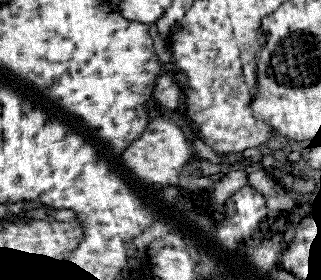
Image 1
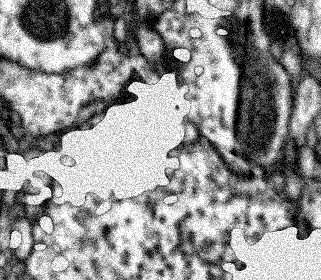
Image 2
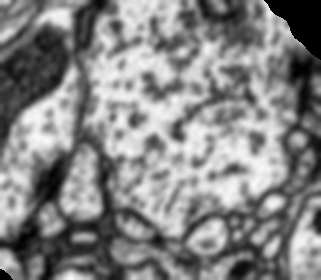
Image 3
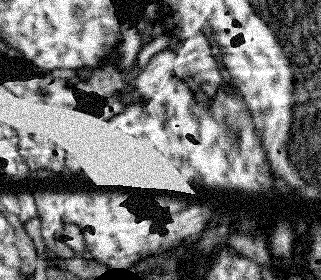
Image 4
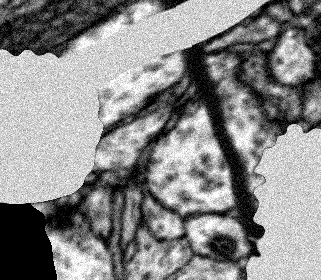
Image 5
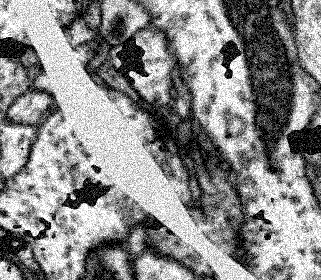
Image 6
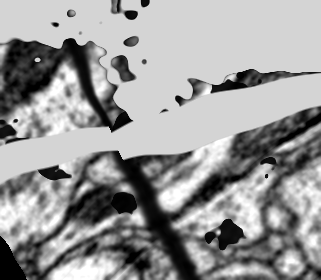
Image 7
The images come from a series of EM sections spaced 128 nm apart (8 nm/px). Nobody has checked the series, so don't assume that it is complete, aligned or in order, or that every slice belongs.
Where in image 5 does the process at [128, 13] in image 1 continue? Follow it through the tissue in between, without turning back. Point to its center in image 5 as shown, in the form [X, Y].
[217, 235]

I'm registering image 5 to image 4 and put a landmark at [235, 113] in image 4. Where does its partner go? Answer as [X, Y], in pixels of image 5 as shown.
[183, 84]

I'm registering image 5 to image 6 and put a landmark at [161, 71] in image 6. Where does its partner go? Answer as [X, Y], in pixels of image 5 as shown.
[130, 127]

